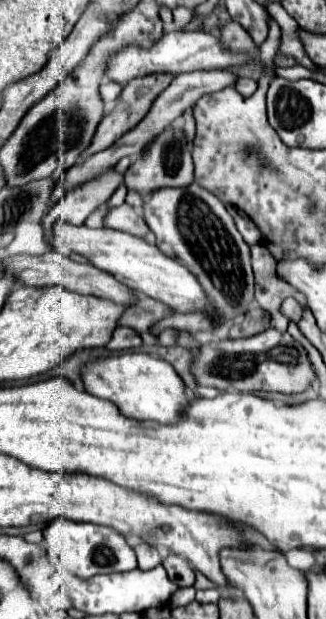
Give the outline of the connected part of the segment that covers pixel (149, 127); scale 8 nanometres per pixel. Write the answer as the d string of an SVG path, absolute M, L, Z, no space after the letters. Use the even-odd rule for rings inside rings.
M232 71L182 73L182 75L174 77L172 83L156 97L156 101L152 103L152 107L150 107L150 111L146 113L146 117L144 117L134 129L130 129L126 135L122 135L122 137L120 137L114 145L110 145L108 149L94 153L82 167L72 167L72 169L68 171L68 177L66 177L66 183L64 183L66 191L72 189L72 187L76 187L76 185L80 185L82 181L88 181L90 177L96 177L98 173L106 171L108 167L114 167L114 165L118 163L118 159L124 157L124 155L134 155L134 157L138 157L138 155L142 153L142 149L146 149L146 145L148 145L158 133L162 133L176 117L180 117L188 107L192 107L202 95L220 91L220 89L224 89L224 87L228 87L228 85L234 85L234 81L236 81L236 75L234 75Z

